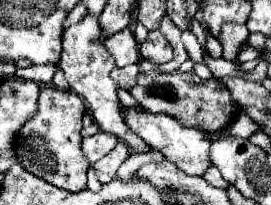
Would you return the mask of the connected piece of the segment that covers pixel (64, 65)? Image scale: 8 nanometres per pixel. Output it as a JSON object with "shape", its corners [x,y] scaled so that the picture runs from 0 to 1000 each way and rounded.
{"shape":[[[317,78],[303,107],[258,127],[229,166],[229,283],[221,283],[221,341],[236,351],[258,429],[317,498],[317,527],[332,537],[347,595],[376,644],[421,654],[458,702],[472,702],[494,741],[554,741],[554,712],[524,693],[517,663],[502,663],[450,576],[450,507],[435,488],[435,420],[406,380],[406,341],[421,332],[421,283],[384,234],[369,185],[369,117],[354,78]]]}

